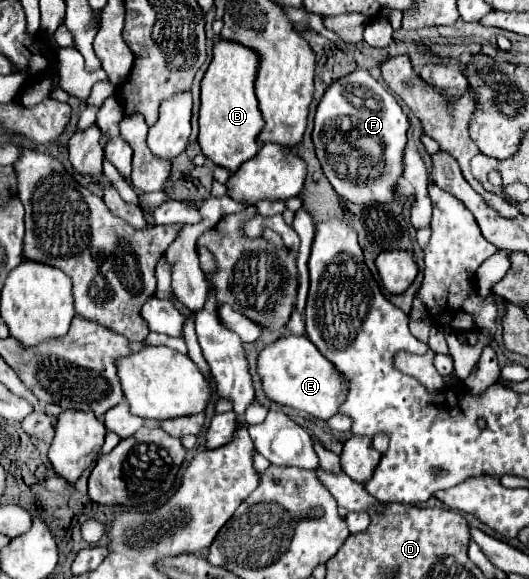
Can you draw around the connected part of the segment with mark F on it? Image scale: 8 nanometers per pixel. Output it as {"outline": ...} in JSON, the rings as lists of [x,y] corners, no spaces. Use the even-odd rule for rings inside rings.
{"outline":[[[354,70],[344,78],[332,82],[322,100],[316,108],[314,118],[314,132],[312,140],[316,146],[316,156],[322,164],[322,170],[334,190],[354,202],[354,204],[368,204],[368,202],[390,202],[394,194],[396,180],[402,174],[402,150],[406,146],[406,130],[408,130],[408,116],[404,114],[398,100],[378,82],[374,80],[368,70]]]}

